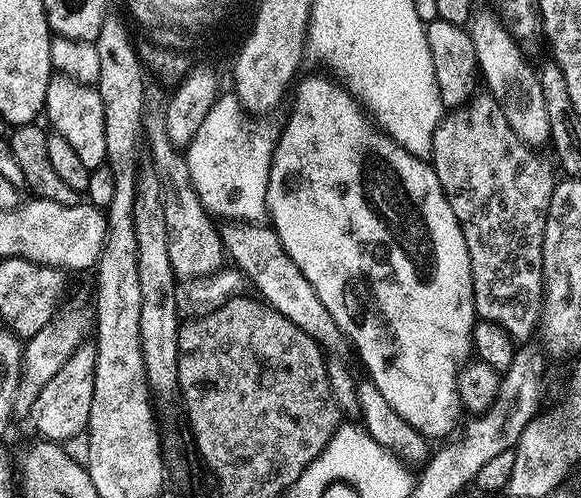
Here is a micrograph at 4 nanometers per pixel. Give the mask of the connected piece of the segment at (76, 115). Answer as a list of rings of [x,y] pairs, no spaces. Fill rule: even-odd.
[[[50,75],[43,115],[44,118],[49,118],[48,126],[52,134],[63,137],[63,141],[71,144],[73,152],[83,160],[83,165],[87,165],[89,172],[96,167],[106,166],[103,101],[96,86],[80,83],[66,75]]]

